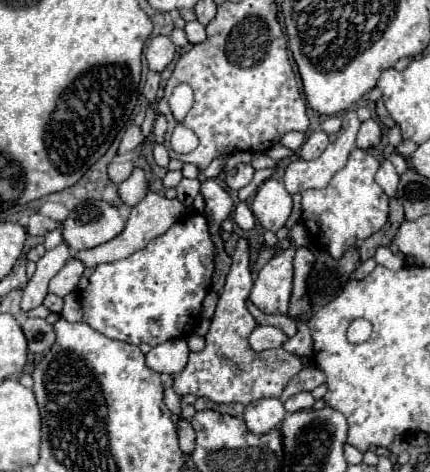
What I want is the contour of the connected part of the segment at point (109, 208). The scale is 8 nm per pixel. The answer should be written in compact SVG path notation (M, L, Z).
M85 201L61 223L61 233L67 247L77 253L111 241L123 227L125 221L115 205L105 201Z

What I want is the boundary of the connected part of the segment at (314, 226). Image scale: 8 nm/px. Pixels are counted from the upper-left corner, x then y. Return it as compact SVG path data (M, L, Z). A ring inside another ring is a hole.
M353 149L347 165L335 173L325 189L303 191L303 221L313 237L321 237L321 243L325 243L331 257L335 259L339 259L345 249L355 243L355 237L367 239L387 223L389 197L375 183L377 169L379 161L371 153Z

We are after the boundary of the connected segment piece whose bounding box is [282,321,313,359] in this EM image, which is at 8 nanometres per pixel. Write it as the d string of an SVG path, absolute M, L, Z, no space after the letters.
M299 321L297 335L290 338L289 343L285 343L282 348L299 357L305 357L305 359L313 357L313 339L311 339L311 331L305 321Z

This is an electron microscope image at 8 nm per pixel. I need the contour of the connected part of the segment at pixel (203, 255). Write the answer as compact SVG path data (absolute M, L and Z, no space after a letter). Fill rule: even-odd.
M187 213L167 233L159 235L145 249L133 253L127 259L95 267L93 275L89 277L87 289L81 293L81 307L85 311L83 321L105 337L133 345L147 343L155 347L175 337L187 337L199 321L201 303L207 295L207 287L211 287L211 277L215 271L213 257L215 245L207 229L207 219L203 219L201 213Z

